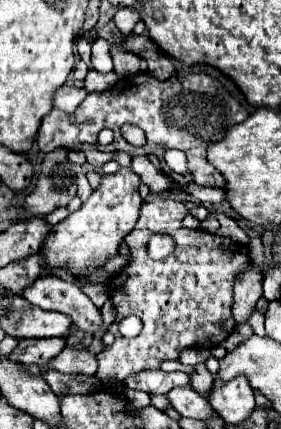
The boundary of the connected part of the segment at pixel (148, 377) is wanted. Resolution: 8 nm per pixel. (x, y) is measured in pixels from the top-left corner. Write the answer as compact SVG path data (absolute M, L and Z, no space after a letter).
M145 370L145 372L137 372L129 378L123 380L125 388L131 390L141 390L147 394L167 394L173 386L187 386L189 374L185 372L163 372L163 370Z

